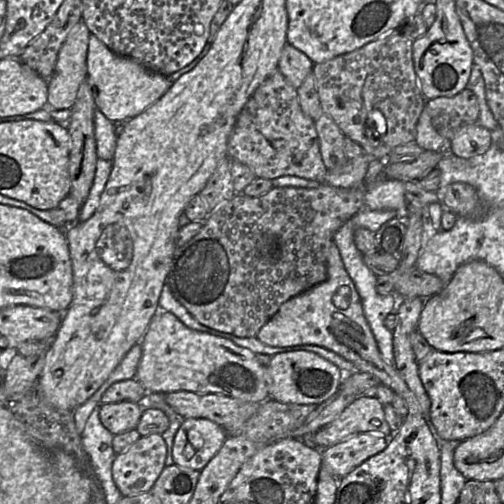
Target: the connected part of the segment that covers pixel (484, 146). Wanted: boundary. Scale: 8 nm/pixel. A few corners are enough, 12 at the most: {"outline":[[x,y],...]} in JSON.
{"outline":[[471,123],[449,140],[456,156],[470,158],[485,153],[491,132]]}

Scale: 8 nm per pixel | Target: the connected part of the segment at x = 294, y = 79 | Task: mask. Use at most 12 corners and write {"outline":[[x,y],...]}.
{"outline":[[285,43],[278,70],[297,90],[313,71],[303,52]]}

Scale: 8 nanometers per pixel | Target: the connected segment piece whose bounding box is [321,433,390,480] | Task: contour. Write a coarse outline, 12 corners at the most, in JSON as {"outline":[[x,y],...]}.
{"outline":[[361,433],[321,450],[338,480],[390,443]]}

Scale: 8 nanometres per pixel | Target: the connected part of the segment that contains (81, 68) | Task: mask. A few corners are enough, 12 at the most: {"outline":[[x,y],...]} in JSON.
{"outline":[[68,33],[47,81],[48,108],[71,109],[87,80],[91,33]]}

